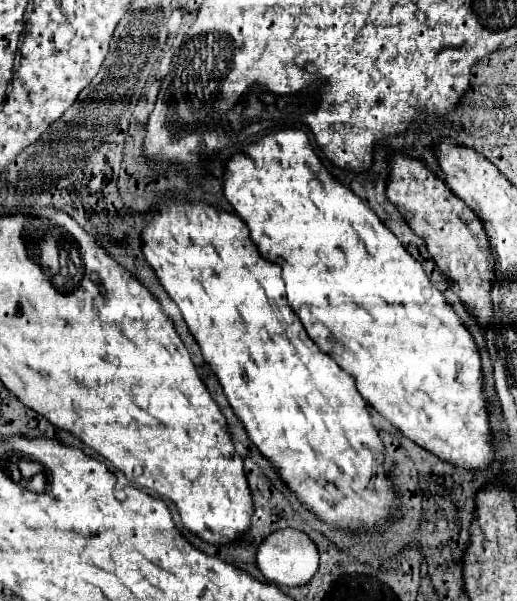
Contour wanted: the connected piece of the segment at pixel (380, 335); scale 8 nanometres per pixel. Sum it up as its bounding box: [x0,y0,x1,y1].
[224,130,496,472]

